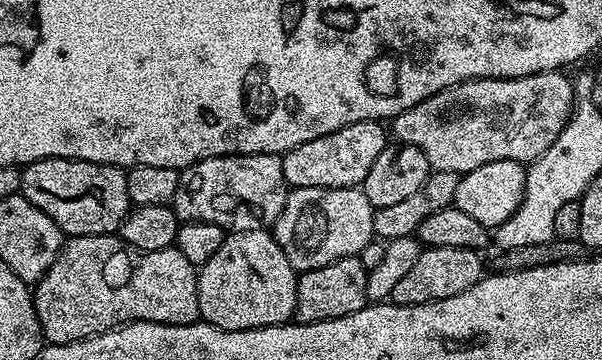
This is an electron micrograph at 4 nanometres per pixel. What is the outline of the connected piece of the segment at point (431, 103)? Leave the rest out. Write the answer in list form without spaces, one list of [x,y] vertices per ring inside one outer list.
[[[545,70],[523,78],[474,78],[470,82],[461,82],[459,86],[449,86],[396,115],[392,119],[393,137],[395,134],[399,143],[407,142],[420,148],[434,170],[452,172],[459,176],[492,160],[516,160],[529,164],[548,149],[556,136],[560,136],[574,109],[576,86],[564,75],[556,70]]]

